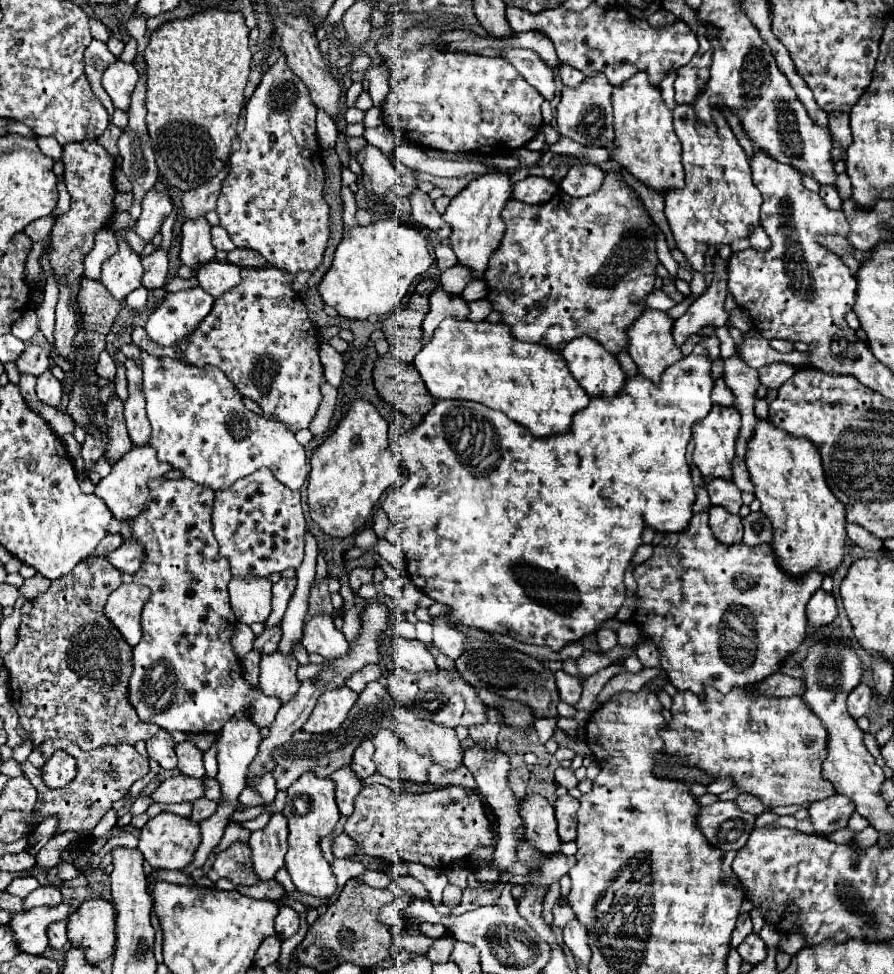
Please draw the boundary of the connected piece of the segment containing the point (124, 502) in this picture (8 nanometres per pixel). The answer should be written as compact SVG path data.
M134 447L130 449L118 463L112 465L112 471L108 477L104 477L98 485L94 495L104 499L104 503L110 507L116 519L134 519L142 507L146 507L146 495L150 495L148 483L152 479L162 477L166 471L170 471L168 463L160 463L156 459L156 451L152 447Z

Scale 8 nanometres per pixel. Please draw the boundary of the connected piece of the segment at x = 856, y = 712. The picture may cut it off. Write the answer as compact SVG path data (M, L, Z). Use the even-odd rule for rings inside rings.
M860 683L860 685L854 687L854 691L850 691L850 695L848 695L848 713L850 713L854 719L860 719L860 717L868 715L872 699L874 699L872 689L870 689L868 685Z

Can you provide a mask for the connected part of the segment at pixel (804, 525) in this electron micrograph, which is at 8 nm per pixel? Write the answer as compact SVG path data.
M756 419L754 433L748 439L746 465L754 483L754 495L774 525L774 539L770 545L784 571L794 577L810 569L832 573L844 557L846 519L842 503L834 499L826 483L818 447L808 439L778 431L770 419Z

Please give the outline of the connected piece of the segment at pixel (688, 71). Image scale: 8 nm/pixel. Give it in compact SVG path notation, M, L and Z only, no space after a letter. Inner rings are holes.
M710 51L704 55L694 55L690 63L678 69L678 77L674 81L674 91L676 91L676 103L694 103L706 85L706 79L710 71Z

